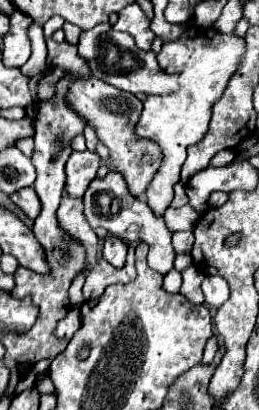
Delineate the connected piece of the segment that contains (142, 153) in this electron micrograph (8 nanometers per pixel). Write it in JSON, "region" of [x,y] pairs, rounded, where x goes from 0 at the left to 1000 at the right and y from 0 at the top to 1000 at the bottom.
{"region":[[[297,190],[266,220],[266,249],[297,268],[297,278],[320,278],[320,288],[336,288],[336,302],[351,302],[375,317],[382,341],[429,366],[413,400],[429,400],[436,415],[475,424],[506,473],[560,473],[568,454],[583,449],[598,420],[629,395],[629,376],[598,346],[583,346],[575,337],[537,337],[521,327],[552,249],[521,229],[475,224],[375,190]]]}

